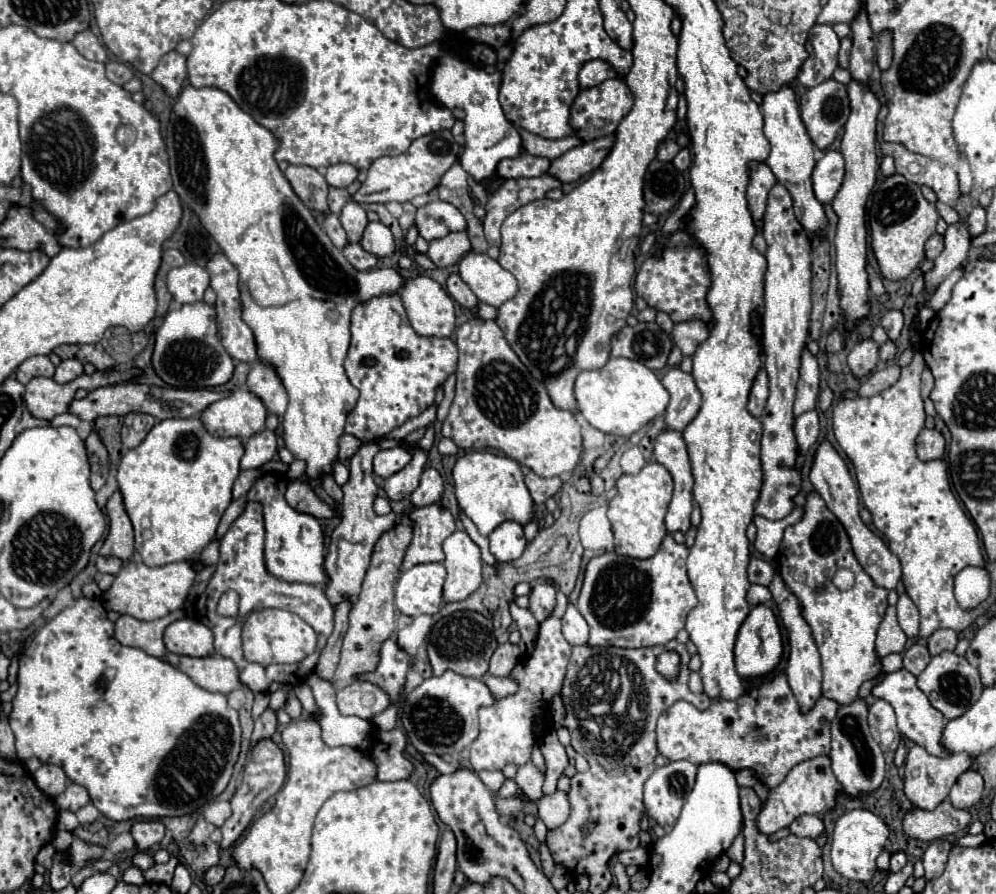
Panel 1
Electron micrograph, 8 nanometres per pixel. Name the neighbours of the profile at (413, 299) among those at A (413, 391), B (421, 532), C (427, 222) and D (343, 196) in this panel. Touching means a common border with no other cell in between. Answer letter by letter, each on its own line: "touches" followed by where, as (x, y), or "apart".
A: touches (412, 326)
B: apart
C: apart
D: apart

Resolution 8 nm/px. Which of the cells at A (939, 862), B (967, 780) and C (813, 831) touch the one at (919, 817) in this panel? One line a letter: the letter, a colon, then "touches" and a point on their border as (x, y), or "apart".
A: touches (940, 838)
B: touches (956, 807)
C: apart

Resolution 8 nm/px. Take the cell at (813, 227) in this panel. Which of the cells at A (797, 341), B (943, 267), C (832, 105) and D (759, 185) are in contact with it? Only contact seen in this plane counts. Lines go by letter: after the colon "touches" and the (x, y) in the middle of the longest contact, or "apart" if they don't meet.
A: touches (793, 210)
B: apart
C: touches (805, 127)
D: touches (771, 170)

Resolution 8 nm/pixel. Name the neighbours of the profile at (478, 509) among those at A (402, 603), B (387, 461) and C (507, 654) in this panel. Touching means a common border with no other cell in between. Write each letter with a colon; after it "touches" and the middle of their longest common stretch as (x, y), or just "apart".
A: apart
B: apart
C: apart

